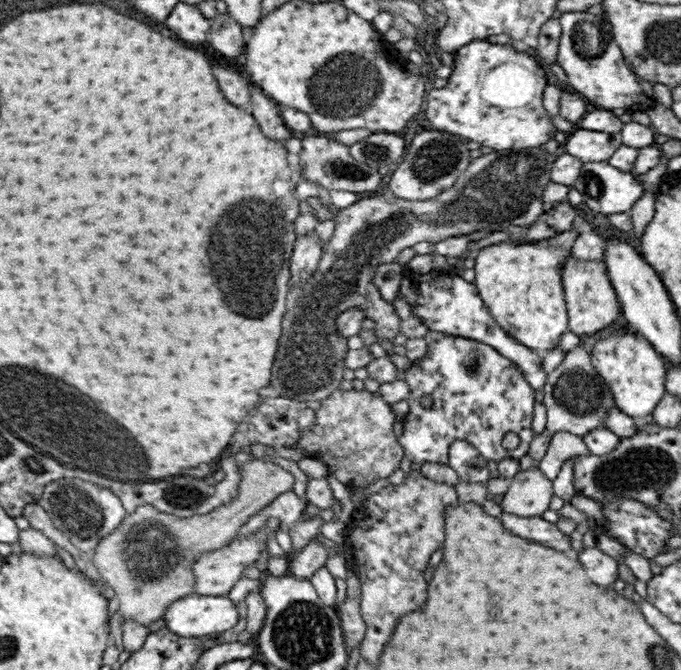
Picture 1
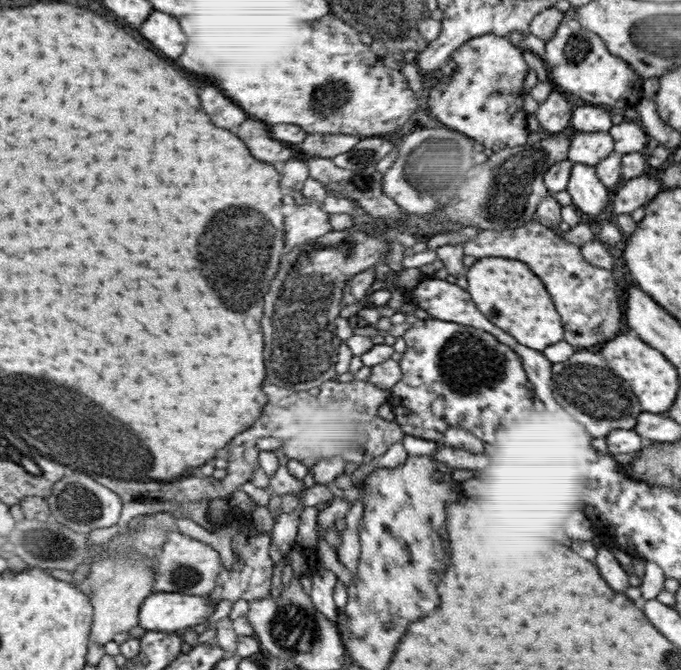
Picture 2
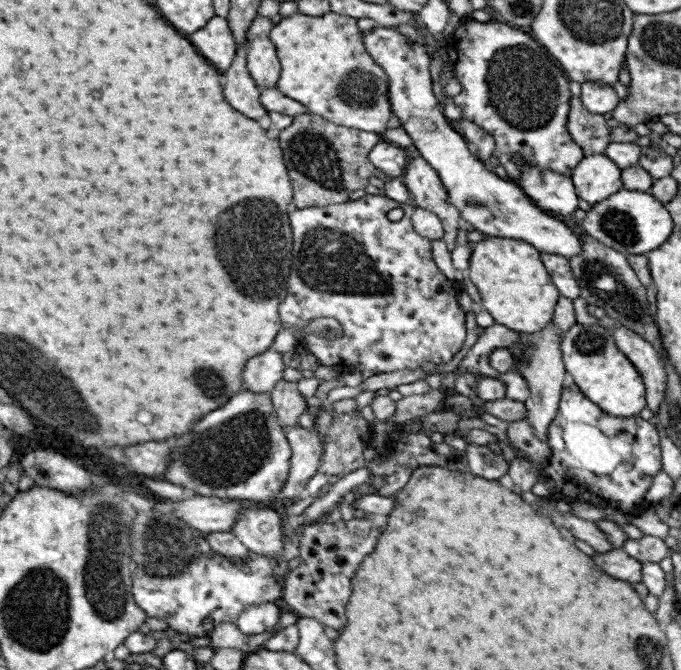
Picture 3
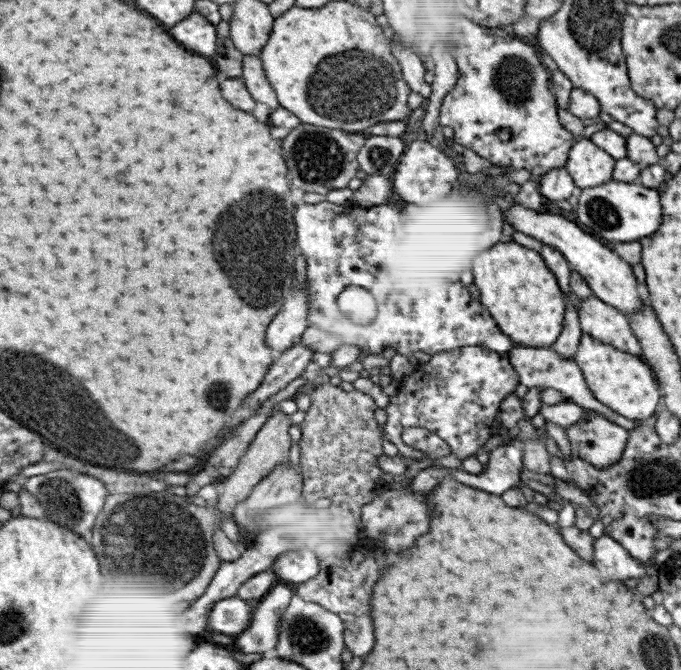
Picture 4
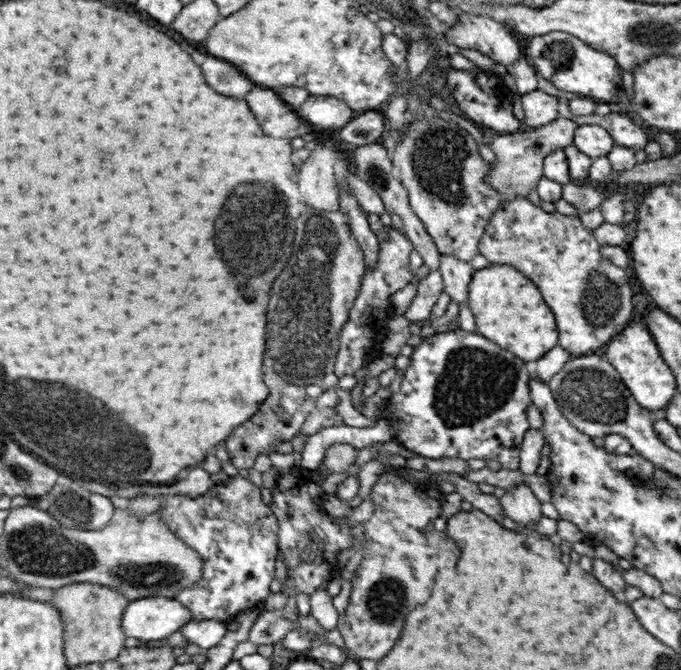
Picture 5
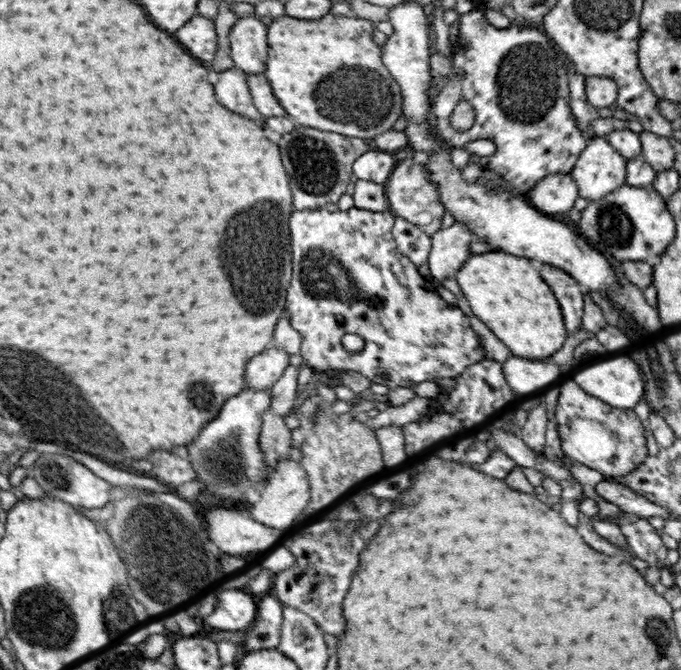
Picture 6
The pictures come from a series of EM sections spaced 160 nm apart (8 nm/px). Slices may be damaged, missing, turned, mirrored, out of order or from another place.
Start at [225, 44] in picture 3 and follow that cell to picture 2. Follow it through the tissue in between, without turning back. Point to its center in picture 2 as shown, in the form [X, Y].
[165, 30]

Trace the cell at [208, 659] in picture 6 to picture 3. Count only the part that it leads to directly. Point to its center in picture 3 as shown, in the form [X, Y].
[179, 664]

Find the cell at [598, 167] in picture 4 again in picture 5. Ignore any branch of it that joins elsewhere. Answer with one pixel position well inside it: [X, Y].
[593, 141]

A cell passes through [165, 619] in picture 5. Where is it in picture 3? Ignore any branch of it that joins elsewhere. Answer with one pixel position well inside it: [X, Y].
[265, 618]

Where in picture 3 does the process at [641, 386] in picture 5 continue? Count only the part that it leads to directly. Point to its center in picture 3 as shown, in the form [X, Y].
[608, 380]

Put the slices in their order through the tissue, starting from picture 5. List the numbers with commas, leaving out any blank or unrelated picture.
5, 2, 1, 4, 6, 3

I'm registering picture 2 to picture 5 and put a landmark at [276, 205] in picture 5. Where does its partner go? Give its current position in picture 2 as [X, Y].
[261, 228]

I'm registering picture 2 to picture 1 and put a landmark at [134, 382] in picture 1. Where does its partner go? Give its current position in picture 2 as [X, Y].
[137, 381]

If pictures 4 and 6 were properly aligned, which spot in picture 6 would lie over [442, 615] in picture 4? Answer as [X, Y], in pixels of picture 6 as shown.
[429, 603]

